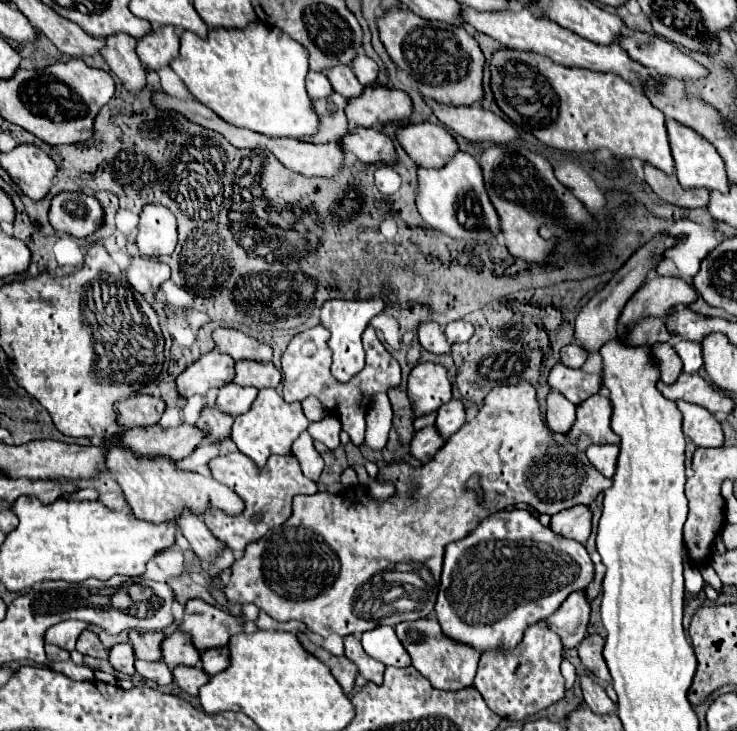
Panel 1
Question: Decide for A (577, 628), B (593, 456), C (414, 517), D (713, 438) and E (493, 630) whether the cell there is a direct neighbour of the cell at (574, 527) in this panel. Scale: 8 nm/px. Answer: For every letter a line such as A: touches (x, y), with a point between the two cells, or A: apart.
A: apart
B: apart
C: touches (569, 507)
D: apart
E: touches (565, 536)

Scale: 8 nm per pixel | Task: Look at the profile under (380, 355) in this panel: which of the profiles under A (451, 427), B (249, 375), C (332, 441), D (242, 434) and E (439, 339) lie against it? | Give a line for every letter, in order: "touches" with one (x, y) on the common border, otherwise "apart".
A: apart
B: touches (282, 375)
C: touches (337, 418)
D: touches (290, 402)
E: apart

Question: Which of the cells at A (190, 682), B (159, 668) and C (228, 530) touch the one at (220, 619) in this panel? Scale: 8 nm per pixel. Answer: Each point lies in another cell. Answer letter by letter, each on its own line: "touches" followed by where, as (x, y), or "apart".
A: apart
B: apart
C: apart

